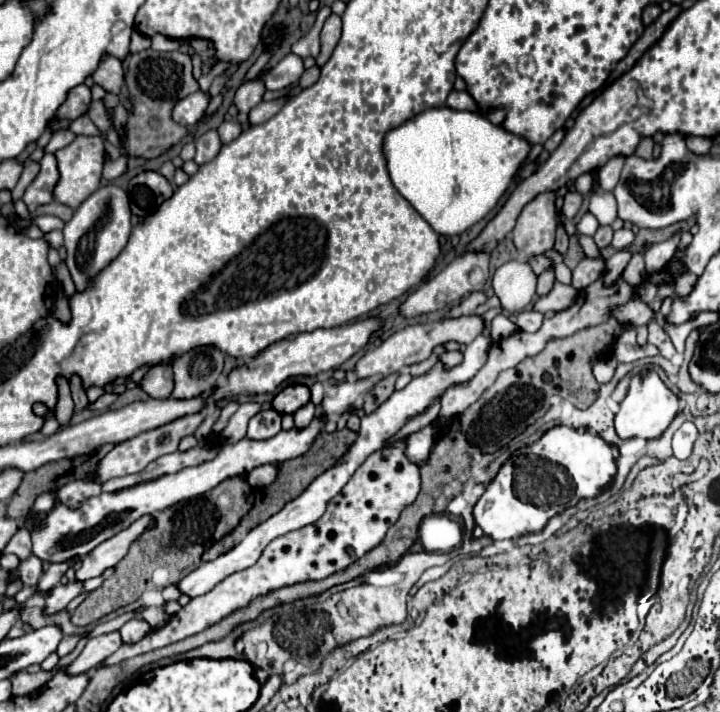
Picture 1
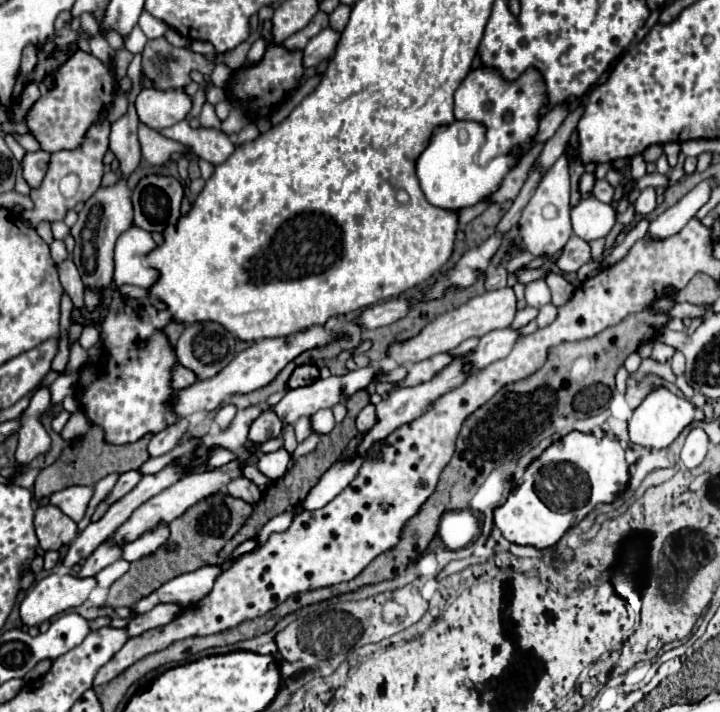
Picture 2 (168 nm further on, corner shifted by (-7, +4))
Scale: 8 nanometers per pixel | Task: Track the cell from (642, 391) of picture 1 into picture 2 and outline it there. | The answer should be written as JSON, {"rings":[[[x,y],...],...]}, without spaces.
{"rings":[[[658,388],[652,394],[648,394],[646,400],[634,410],[634,416],[628,422],[630,440],[646,448],[662,450],[662,448],[668,448],[680,436],[680,432],[692,422],[694,422],[694,406],[686,398],[680,398],[668,392],[666,388]]]}

